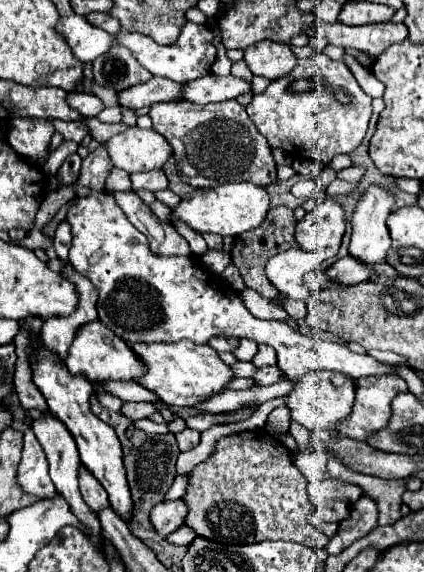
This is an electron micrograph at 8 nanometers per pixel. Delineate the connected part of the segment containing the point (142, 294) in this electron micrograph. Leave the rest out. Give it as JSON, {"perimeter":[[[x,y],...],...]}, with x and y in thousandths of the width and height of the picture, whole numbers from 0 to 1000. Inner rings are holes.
{"perimeter":[[[212,332],[208,343],[184,343],[175,350],[175,357],[160,364],[156,388],[165,392],[165,406],[170,406],[165,458],[179,476],[203,483],[231,503],[231,510],[236,510],[231,556],[292,598],[420,598],[420,594],[439,591],[462,601],[486,601],[500,587],[557,587],[557,591],[594,591],[608,601],[637,601],[656,615],[656,640],[670,647],[675,661],[712,657],[712,650],[736,650],[736,647],[792,647],[792,650],[821,654],[830,661],[939,654],[929,640],[920,640],[910,633],[892,633],[868,619],[835,619],[807,601],[717,587],[660,559],[599,556],[575,538],[557,507],[542,503],[533,493],[524,503],[519,483],[505,483],[500,476],[486,479],[486,472],[476,469],[467,451],[363,448],[349,434],[344,413],[335,413],[302,388],[297,374],[274,357],[269,343],[250,332],[231,332],[231,336]]]}

